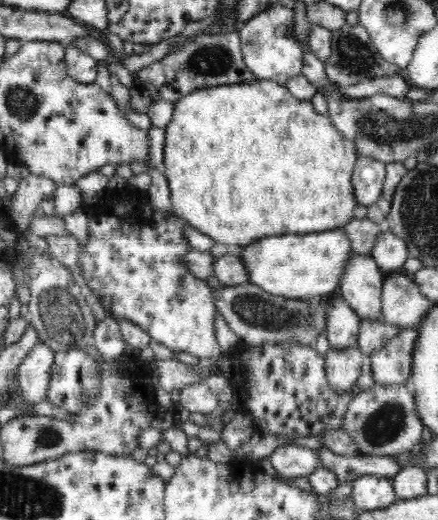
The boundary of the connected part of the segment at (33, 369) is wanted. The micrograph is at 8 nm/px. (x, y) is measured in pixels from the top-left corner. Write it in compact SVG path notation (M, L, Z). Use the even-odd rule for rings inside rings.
M37 343L17 367L19 390L27 403L34 405L47 397L55 353L45 343Z

